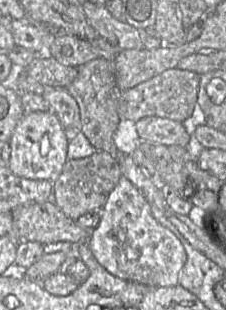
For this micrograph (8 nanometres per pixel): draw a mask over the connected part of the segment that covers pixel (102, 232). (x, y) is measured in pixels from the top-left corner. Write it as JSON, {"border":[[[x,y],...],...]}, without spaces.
{"border":[[[121,177],[101,209],[99,224],[90,231],[89,247],[98,261],[112,275],[149,286],[175,286],[187,254],[177,236],[162,226],[152,214],[151,205],[142,193],[125,177]]]}

